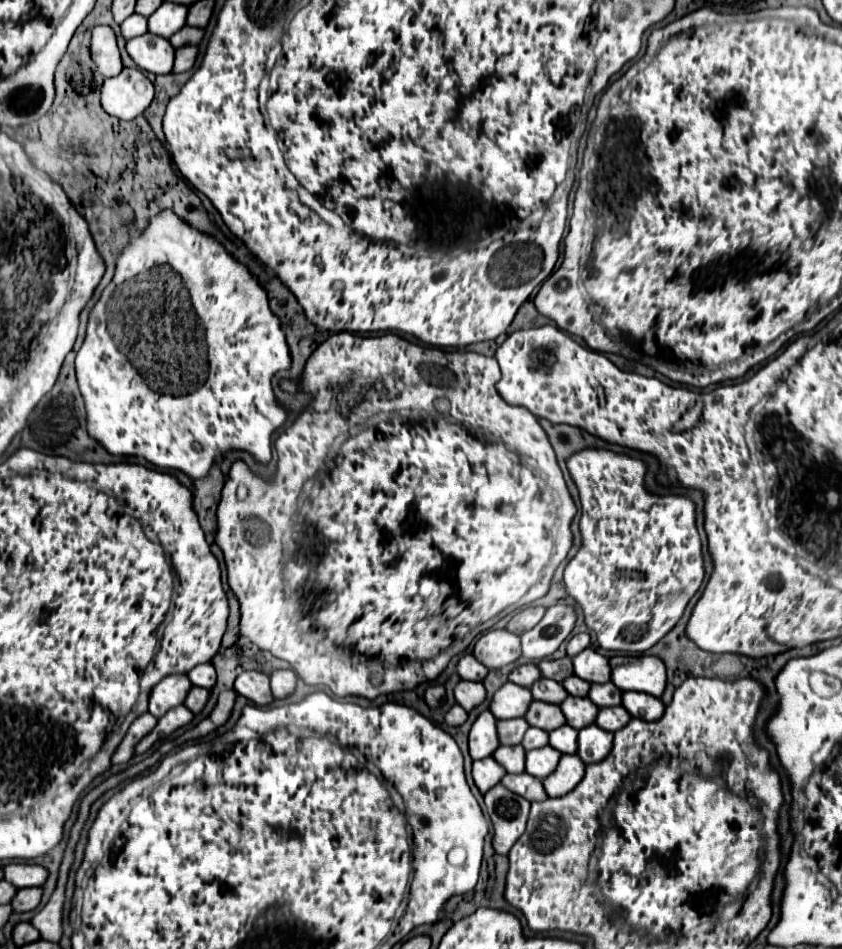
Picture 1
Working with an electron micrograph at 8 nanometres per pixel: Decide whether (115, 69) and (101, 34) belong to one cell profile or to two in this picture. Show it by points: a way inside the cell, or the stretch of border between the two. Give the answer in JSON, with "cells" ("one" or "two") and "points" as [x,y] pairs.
{"cells":"one","points":[[109,52]]}

